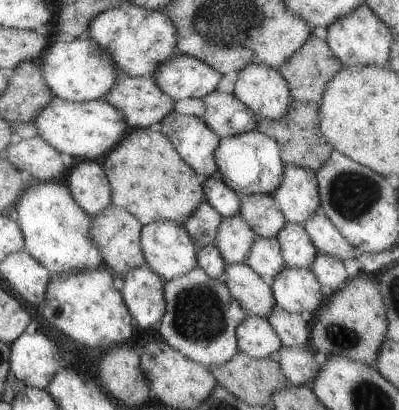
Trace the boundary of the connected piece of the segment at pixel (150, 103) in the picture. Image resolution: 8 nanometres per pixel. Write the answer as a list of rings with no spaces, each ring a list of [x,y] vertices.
[[[120,76],[103,99],[122,112],[131,129],[153,128],[172,114],[177,102],[156,86],[153,76]]]

